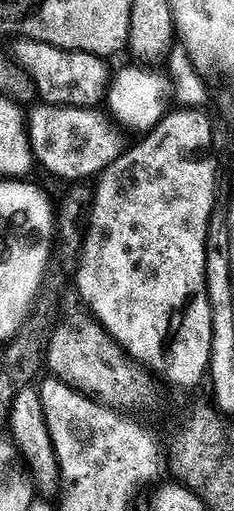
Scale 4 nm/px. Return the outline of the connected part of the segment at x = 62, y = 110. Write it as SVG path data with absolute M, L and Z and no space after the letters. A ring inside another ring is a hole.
M39 104L28 115L28 136L33 156L56 177L68 181L78 181L88 177L95 178L120 158L128 147L120 128L113 118L103 110L76 106L50 106ZM112 141L112 145L108 145Z

